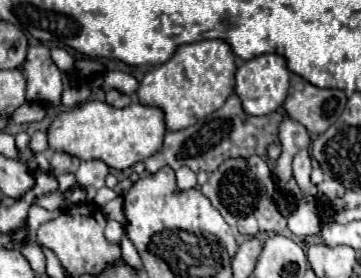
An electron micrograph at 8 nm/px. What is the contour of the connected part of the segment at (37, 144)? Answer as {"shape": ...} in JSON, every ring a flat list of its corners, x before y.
{"shape":[[34,132,32,134,32,142,30,142,30,148,34,152,46,152,48,150,48,138,44,132]]}

